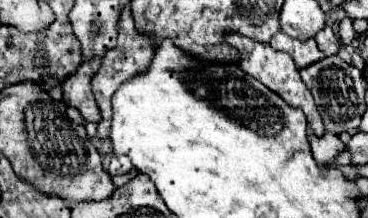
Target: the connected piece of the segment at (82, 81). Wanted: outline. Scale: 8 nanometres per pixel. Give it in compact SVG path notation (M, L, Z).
M94 56L92 60L84 60L76 72L66 76L62 82L62 98L68 106L74 106L80 110L80 114L88 122L100 122L100 108L96 104L96 98L90 88L90 78L94 76L94 70L98 70L100 58Z

